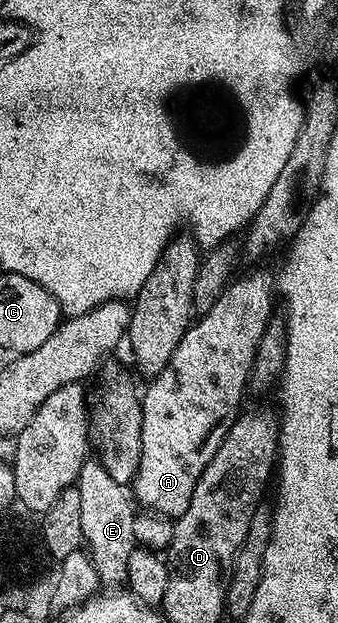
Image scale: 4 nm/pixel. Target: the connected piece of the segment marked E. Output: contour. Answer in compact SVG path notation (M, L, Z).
M86 460L77 476L75 487L80 497L80 515L82 516L82 536L87 553L93 559L98 576L102 583L121 584L130 577L127 572L127 560L131 552L138 549L134 525L137 518L134 499L130 491L120 486L107 472L99 460Z

